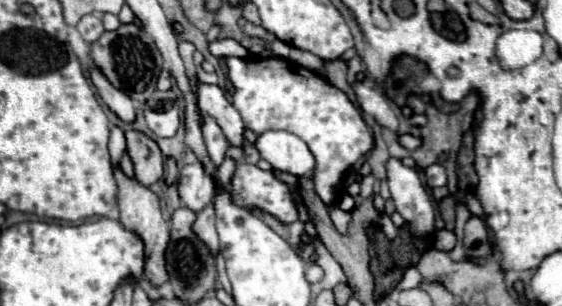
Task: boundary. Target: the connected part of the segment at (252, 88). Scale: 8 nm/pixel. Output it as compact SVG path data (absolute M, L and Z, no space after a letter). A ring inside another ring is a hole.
M227 58L227 76L235 88L233 94L233 106L241 114L245 128L283 128L295 136L299 136L309 150L315 156L315 170L313 170L313 182L319 196L323 196L323 202L333 208L337 202L337 196L333 194L333 188L341 182L343 172L347 172L361 156L365 156L373 148L373 130L365 124L361 110L347 98L343 90L333 86L327 78L315 76L315 72L299 66L297 62L285 60L285 58Z

